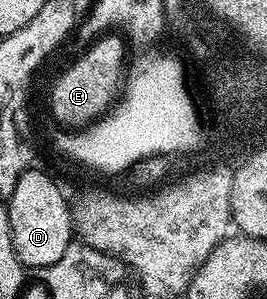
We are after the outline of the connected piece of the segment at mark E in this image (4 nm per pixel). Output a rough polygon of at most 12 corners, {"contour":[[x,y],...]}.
{"contour":[[116,34],[54,79],[54,121],[82,129],[103,116],[122,81]]}

